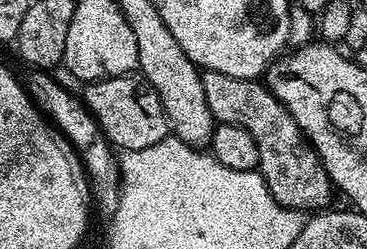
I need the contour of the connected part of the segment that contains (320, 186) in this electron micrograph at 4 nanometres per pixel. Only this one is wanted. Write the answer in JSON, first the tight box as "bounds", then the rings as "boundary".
{"bounds":[202,71,333,214],"boundary":[[[204,71],[202,73],[205,86],[205,102],[209,102],[209,110],[213,114],[216,124],[232,124],[242,126],[253,134],[253,142],[257,142],[257,154],[259,155],[258,173],[269,186],[269,194],[277,198],[277,202],[283,208],[295,208],[304,214],[315,214],[326,209],[331,200],[333,185],[321,158],[315,153],[313,147],[307,141],[307,135],[299,129],[293,114],[285,110],[282,102],[267,89],[266,83],[258,79],[242,80],[241,78],[229,78],[229,74],[217,74]]]}

